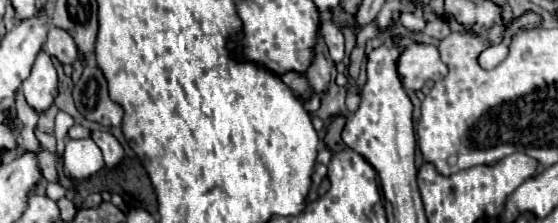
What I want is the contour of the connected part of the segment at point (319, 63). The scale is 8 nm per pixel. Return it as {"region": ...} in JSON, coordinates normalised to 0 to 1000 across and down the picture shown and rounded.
{"region":[[[570,135],[570,161],[566,161],[566,197],[563,197],[563,251],[559,251],[559,278],[548,314],[548,341],[552,359],[559,368],[559,395],[566,413],[581,413],[588,368],[591,368],[591,323],[599,305],[599,278],[588,242],[588,215],[581,197],[581,170],[573,161],[577,143]]]}

